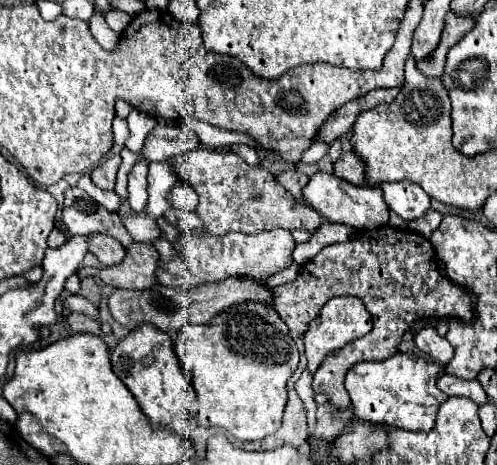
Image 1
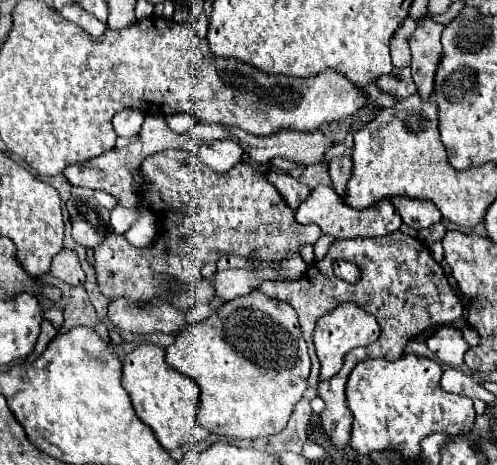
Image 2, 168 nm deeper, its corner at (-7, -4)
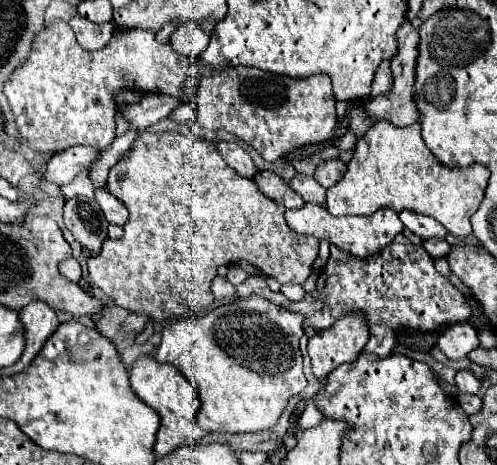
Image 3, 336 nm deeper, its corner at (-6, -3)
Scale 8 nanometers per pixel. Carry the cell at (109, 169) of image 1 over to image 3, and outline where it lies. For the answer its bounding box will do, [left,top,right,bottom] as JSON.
[46,147,100,185]

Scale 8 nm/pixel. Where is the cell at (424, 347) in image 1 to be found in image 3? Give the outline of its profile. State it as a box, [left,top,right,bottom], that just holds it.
[438,323,478,359]

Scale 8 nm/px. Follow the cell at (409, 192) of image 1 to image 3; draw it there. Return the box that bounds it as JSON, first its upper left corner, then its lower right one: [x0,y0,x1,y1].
[400,211,446,239]

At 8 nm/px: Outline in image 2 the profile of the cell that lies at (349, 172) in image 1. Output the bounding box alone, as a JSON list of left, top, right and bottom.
[329,162,353,196]

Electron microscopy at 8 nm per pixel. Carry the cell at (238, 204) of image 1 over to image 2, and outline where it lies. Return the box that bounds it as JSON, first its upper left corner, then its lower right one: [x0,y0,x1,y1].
[93,150,321,310]

